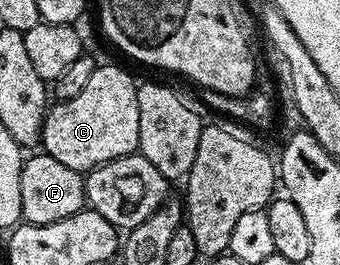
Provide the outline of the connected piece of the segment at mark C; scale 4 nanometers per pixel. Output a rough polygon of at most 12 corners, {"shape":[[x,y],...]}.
{"shape":[[96,66],[42,151],[84,174],[138,146],[137,80]]}

